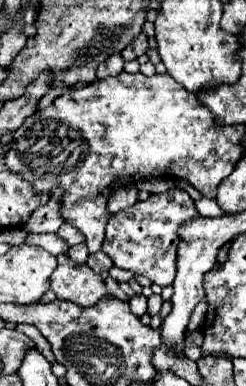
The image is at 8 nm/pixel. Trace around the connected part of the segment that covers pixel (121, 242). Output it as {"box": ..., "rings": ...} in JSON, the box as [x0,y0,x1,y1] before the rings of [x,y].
{"box":[102,188,200,286],"rings":[[[170,188],[162,194],[150,194],[148,200],[136,202],[108,220],[102,250],[114,260],[118,268],[132,270],[134,274],[150,278],[154,284],[168,286],[176,276],[176,228],[180,228],[180,224],[192,216],[200,214],[186,192]]]}

